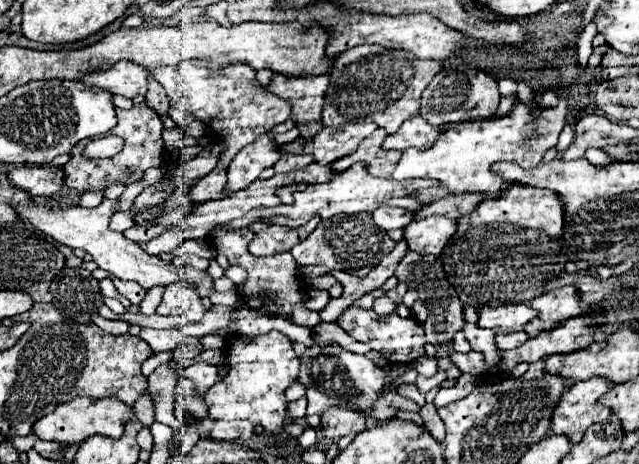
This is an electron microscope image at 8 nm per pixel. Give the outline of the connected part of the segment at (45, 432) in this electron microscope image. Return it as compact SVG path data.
M73 398L71 402L57 406L51 414L43 416L41 420L37 420L33 424L33 434L39 436L41 440L47 442L61 442L65 446L71 444L81 444L83 440L101 434L101 436L109 436L109 438L119 438L123 434L123 424L135 416L133 408L123 406L123 402L119 402L117 398L105 398L95 402L93 398Z

